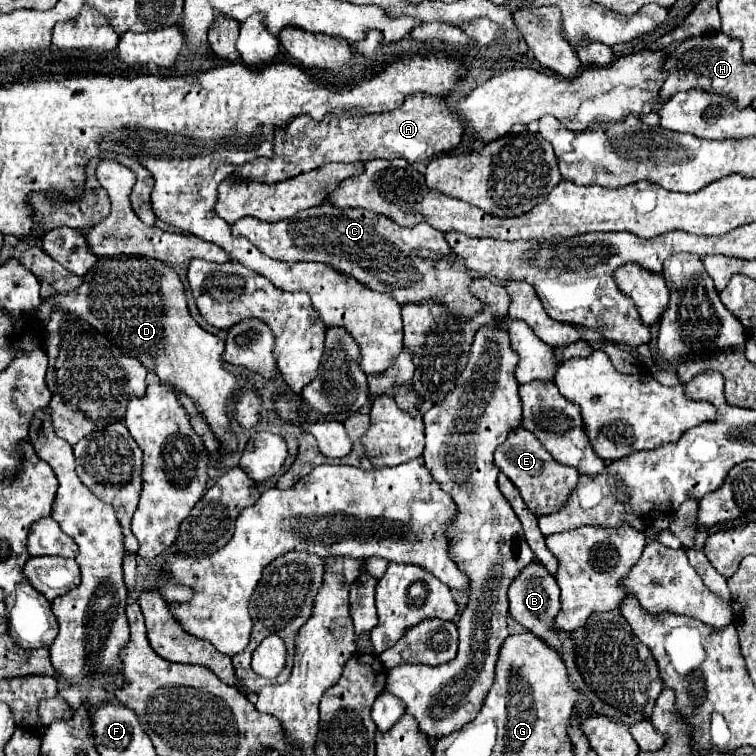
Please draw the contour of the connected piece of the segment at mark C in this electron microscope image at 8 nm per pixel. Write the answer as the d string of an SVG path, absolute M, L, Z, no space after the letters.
M332 203L304 209L280 223L256 221L256 217L242 217L230 225L234 237L246 237L262 253L276 261L322 261L330 263L338 273L358 279L374 291L390 293L400 305L422 303L426 299L444 303L460 317L472 319L484 305L470 295L468 285L472 277L460 261L422 261L416 249L430 249L448 253L448 243L440 231L428 223L412 229L396 225L380 213L368 209L340 209Z

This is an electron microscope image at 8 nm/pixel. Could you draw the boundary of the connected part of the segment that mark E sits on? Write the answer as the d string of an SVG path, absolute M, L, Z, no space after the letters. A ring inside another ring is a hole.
M516 429L510 433L506 443L496 449L494 463L520 489L526 507L536 517L556 513L578 483L578 471L568 465L560 465L556 459L552 459L544 445L530 431L524 429Z

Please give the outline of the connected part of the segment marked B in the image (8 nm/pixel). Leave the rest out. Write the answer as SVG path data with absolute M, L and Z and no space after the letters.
M532 561L530 565L526 565L520 571L520 577L516 577L516 581L508 587L508 599L510 599L510 615L514 617L514 621L518 621L530 633L546 641L552 649L560 651L562 635L556 633L556 629L550 629L554 623L554 617L560 611L560 589L556 579L544 569L544 565L540 565L538 561Z

